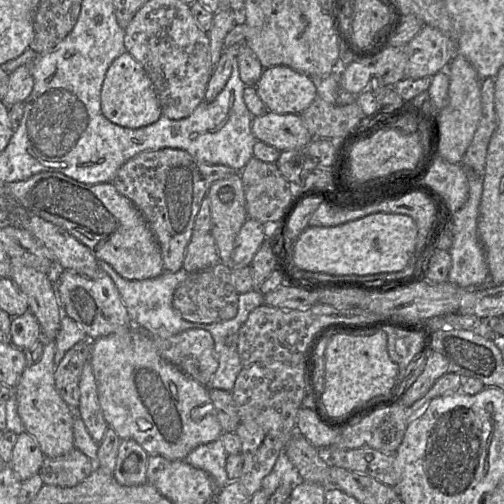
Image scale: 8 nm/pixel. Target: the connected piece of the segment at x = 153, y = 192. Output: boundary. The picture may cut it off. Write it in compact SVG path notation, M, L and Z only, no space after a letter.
M163 148L155 151L138 153L117 171L112 180L115 188L130 199L148 222L162 253L165 271L177 272L183 267L186 249L191 240L196 216L210 186L217 180L240 173L225 165L210 165L197 160L187 151L174 148Z

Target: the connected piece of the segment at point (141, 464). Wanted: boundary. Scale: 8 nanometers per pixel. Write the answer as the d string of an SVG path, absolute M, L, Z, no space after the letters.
M123 439L120 443L113 476L123 486L147 483L149 454L134 440Z

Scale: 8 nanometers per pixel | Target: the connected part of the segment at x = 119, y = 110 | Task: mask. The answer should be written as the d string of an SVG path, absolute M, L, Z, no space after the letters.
M124 52L108 68L101 88L101 112L112 123L125 128L140 128L155 123L162 116L157 93L143 66Z

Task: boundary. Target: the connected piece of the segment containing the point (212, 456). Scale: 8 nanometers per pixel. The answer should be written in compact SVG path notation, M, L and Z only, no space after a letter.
M221 438L192 450L185 458L195 468L205 471L215 486L215 497L229 482L226 461L228 454Z

